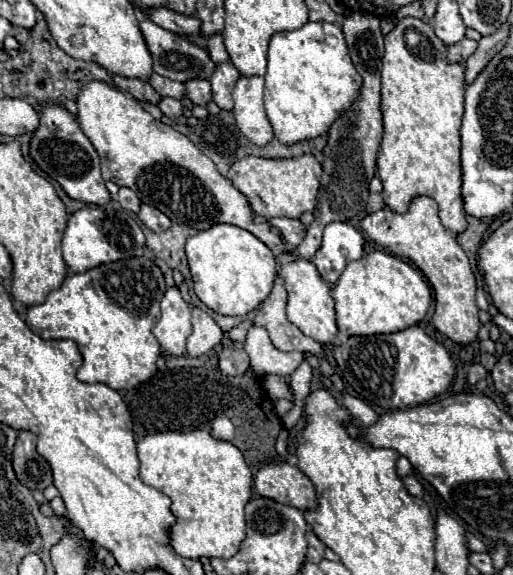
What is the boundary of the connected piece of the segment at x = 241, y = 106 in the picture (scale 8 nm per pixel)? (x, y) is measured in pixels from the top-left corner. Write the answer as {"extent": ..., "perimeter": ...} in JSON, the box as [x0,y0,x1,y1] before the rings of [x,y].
{"extent":[232,76,274,146],"perimeter":[[[240,76],[232,92],[234,98],[232,112],[236,124],[240,132],[244,132],[244,136],[248,136],[248,140],[252,140],[258,146],[268,144],[268,140],[272,140],[274,136],[270,120],[266,118],[264,112],[262,88],[264,88],[262,76]]]}

